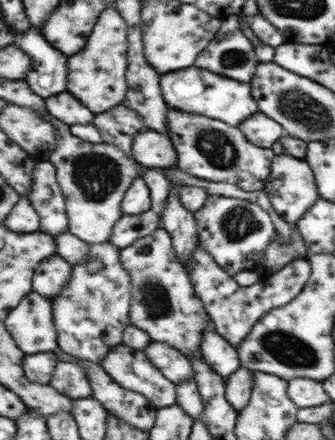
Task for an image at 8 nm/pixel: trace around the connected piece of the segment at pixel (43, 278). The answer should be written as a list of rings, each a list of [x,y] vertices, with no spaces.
[[[53,254],[44,262],[41,262],[35,277],[33,277],[32,290],[44,295],[49,300],[58,295],[58,292],[70,281],[72,264],[67,260]]]

